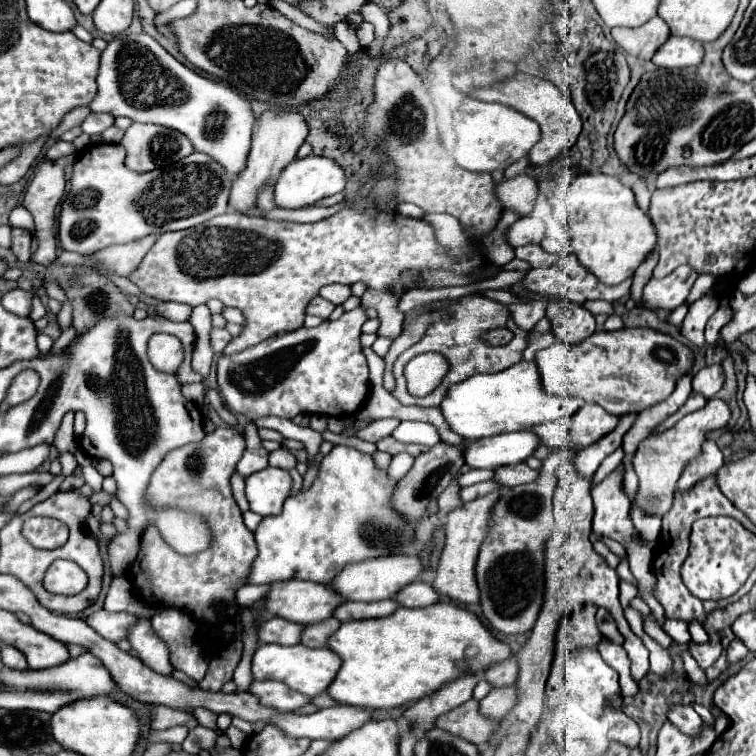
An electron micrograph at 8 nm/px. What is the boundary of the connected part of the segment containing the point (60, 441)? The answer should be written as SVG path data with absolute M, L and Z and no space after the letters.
M66 413L62 419L60 429L56 431L56 439L54 439L54 447L60 453L76 453L76 441L74 441L74 413Z

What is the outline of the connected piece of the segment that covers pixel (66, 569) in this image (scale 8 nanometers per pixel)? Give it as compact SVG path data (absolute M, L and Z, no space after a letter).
M54 561L44 577L44 587L56 595L76 595L88 583L84 569L74 561Z

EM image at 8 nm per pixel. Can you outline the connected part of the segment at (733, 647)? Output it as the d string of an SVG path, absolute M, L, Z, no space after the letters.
M735 638L728 647L728 663L730 663L730 667L740 663L746 655L748 655L748 649L744 649L744 645L740 645L740 640Z

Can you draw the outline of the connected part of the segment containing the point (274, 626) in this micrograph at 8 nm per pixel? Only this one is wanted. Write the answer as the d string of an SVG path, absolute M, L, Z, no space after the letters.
M274 617L264 621L258 627L258 641L260 643L278 643L278 645L294 645L300 641L302 625Z

